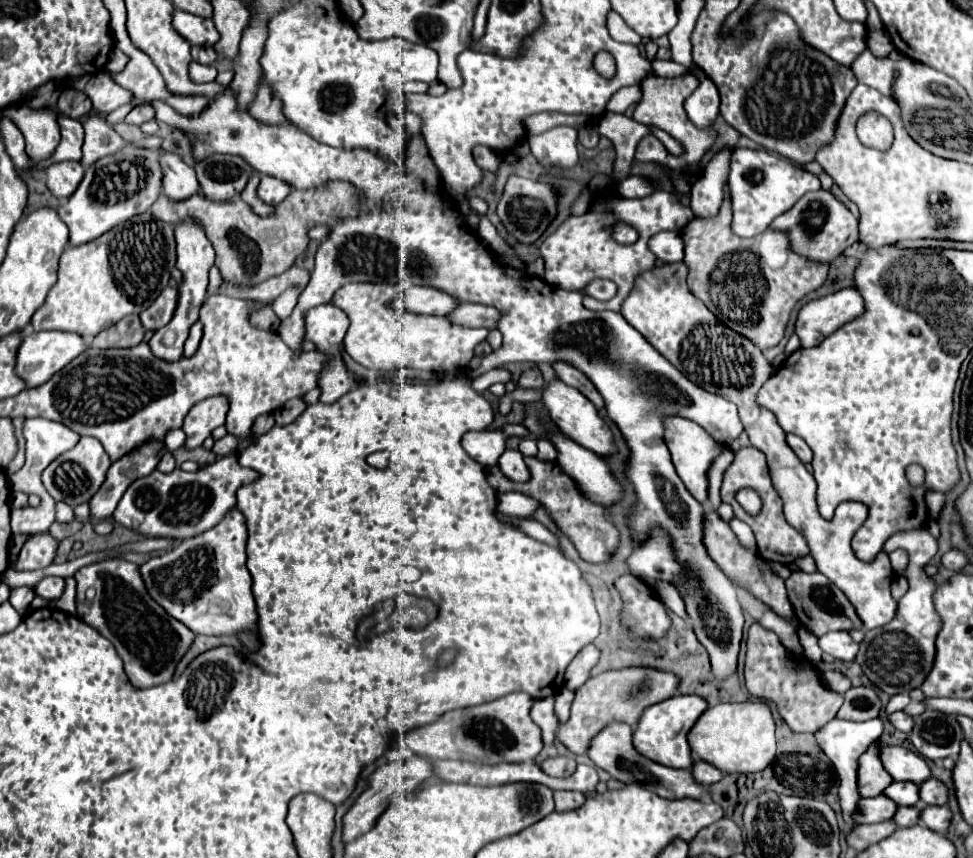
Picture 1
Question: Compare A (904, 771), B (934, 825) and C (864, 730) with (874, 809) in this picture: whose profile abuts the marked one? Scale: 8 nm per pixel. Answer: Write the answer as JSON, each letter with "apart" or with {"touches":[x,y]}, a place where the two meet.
{"A":"apart","B":"apart","C":{"touches":[853,812]}}

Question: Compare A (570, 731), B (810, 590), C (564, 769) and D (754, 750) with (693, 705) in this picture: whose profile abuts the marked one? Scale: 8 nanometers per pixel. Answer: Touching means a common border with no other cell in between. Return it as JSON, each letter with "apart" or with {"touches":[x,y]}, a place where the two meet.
{"A":{"touches":[652,704]},"B":"apart","C":"apart","D":{"touches":[689,731]}}

